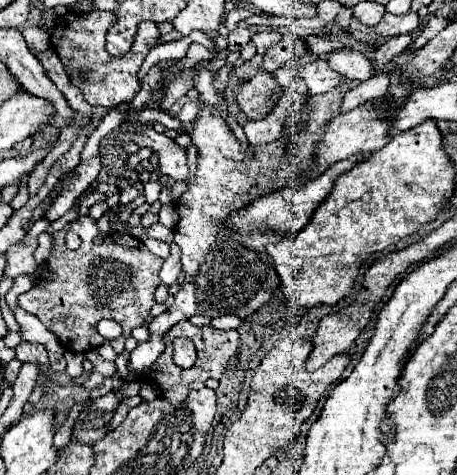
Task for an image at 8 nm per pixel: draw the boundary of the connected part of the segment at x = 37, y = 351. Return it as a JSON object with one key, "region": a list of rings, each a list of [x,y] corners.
{"region":[[[23,341],[17,349],[17,359],[21,363],[33,363],[33,365],[45,365],[49,361],[47,357],[47,349],[39,343],[29,343],[29,341]]]}

